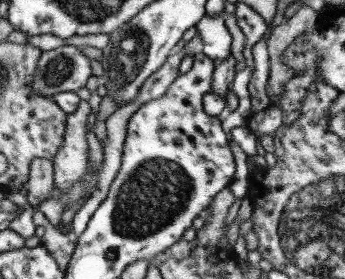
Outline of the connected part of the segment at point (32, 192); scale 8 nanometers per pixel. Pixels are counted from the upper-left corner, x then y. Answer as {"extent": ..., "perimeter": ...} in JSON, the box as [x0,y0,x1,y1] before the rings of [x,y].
{"extent":[27,158,53,207],"perimeter":[[[34,158],[28,168],[27,201],[30,207],[37,206],[49,196],[52,191],[53,172],[52,161],[45,158]]]}

